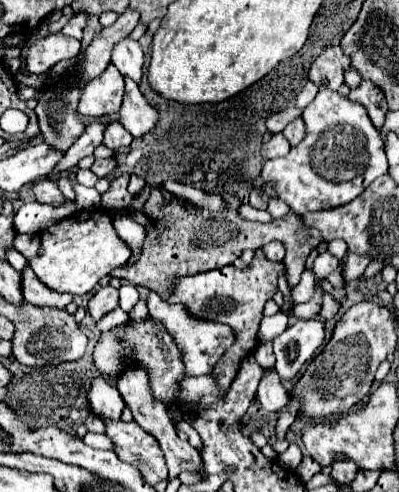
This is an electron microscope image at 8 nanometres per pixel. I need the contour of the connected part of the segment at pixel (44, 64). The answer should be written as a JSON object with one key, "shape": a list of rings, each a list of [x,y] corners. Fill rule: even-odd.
{"shape":[[[61,32],[47,34],[45,38],[33,42],[27,50],[25,68],[31,74],[45,74],[51,70],[57,62],[75,58],[81,50],[81,42],[69,36],[63,36]]]}

